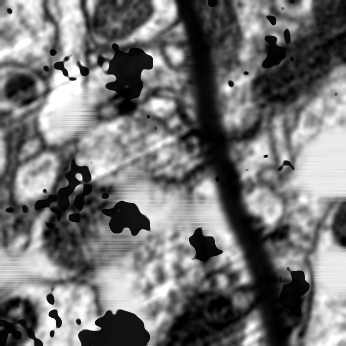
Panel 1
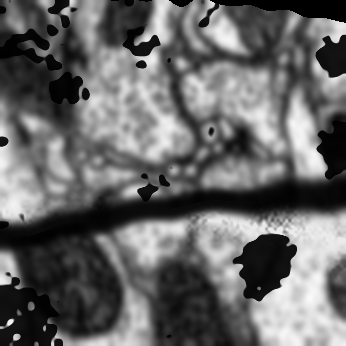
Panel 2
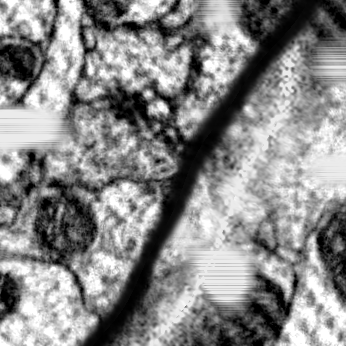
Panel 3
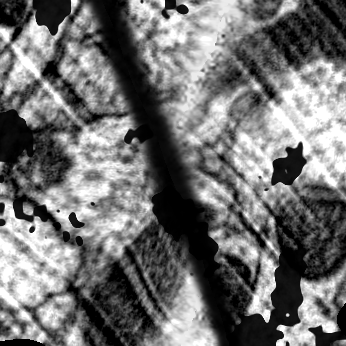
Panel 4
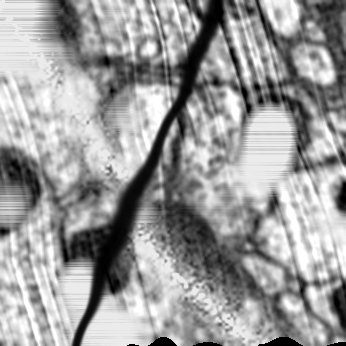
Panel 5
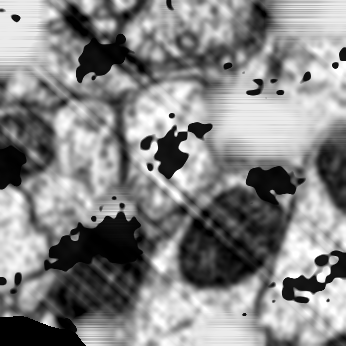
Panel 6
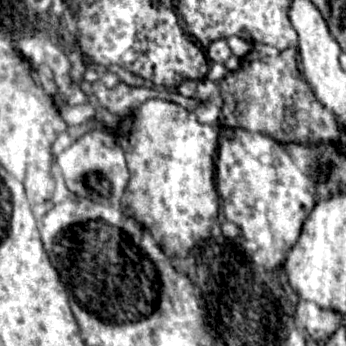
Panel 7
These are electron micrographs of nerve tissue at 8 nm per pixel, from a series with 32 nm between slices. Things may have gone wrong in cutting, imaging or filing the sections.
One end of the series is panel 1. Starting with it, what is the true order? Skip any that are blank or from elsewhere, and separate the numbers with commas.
1, 5, 6, 3, 4, 2, 7

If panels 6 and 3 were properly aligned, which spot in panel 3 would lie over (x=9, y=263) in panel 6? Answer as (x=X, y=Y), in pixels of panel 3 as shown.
(x=59, y=344)

